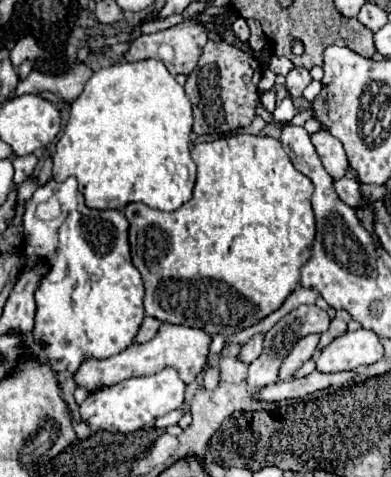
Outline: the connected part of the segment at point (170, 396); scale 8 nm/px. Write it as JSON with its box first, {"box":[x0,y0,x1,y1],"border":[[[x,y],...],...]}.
{"box":[80,367,186,433],"border":[[[166,367],[160,373],[150,377],[126,379],[118,385],[92,391],[88,399],[80,405],[80,415],[86,421],[86,425],[92,429],[92,433],[96,431],[134,433],[138,429],[152,425],[154,419],[174,409],[180,409],[184,403],[184,391],[186,391],[186,383],[178,377],[178,371],[172,367]]]}

